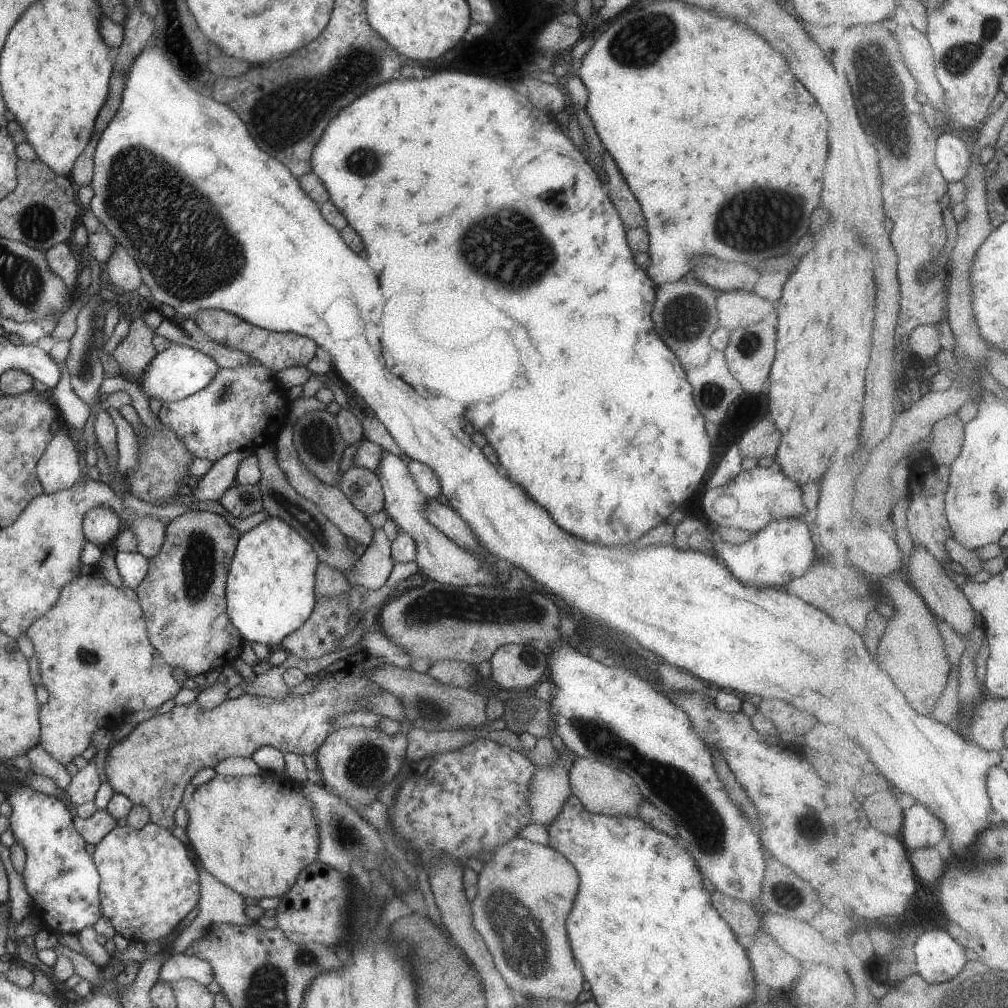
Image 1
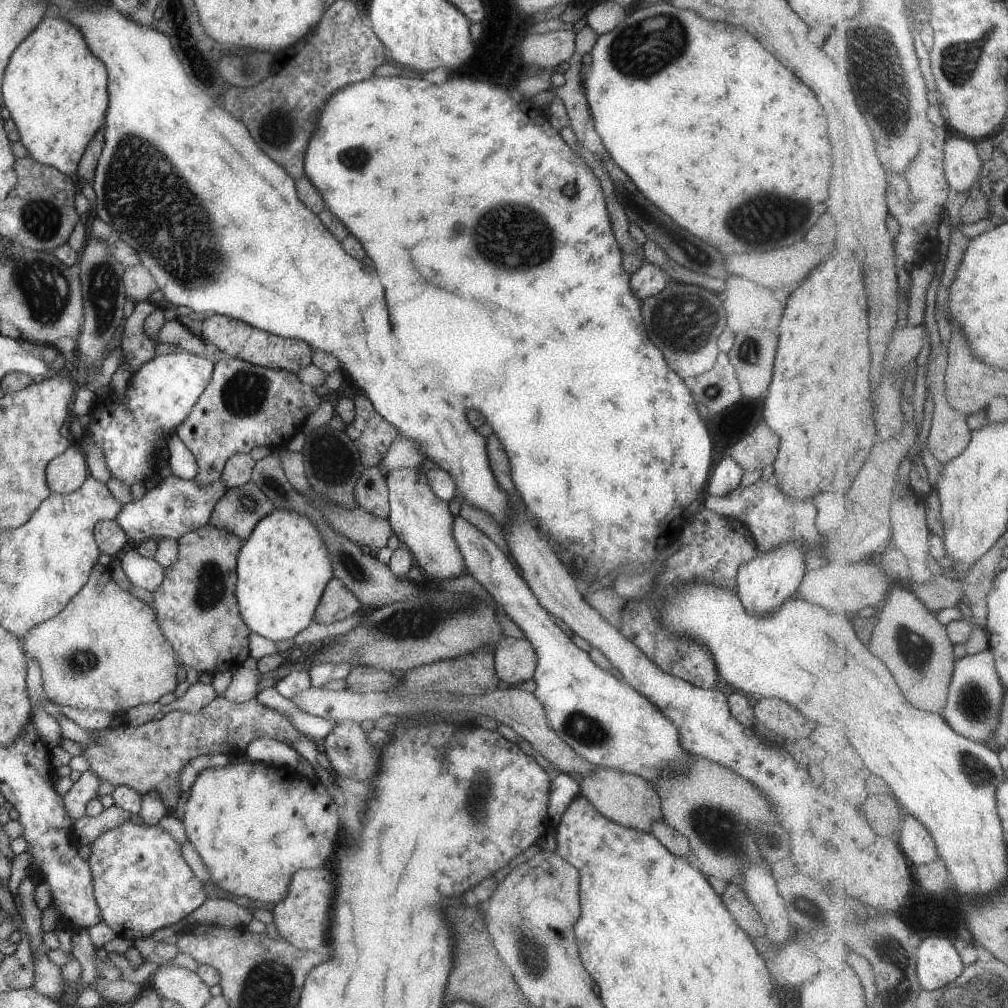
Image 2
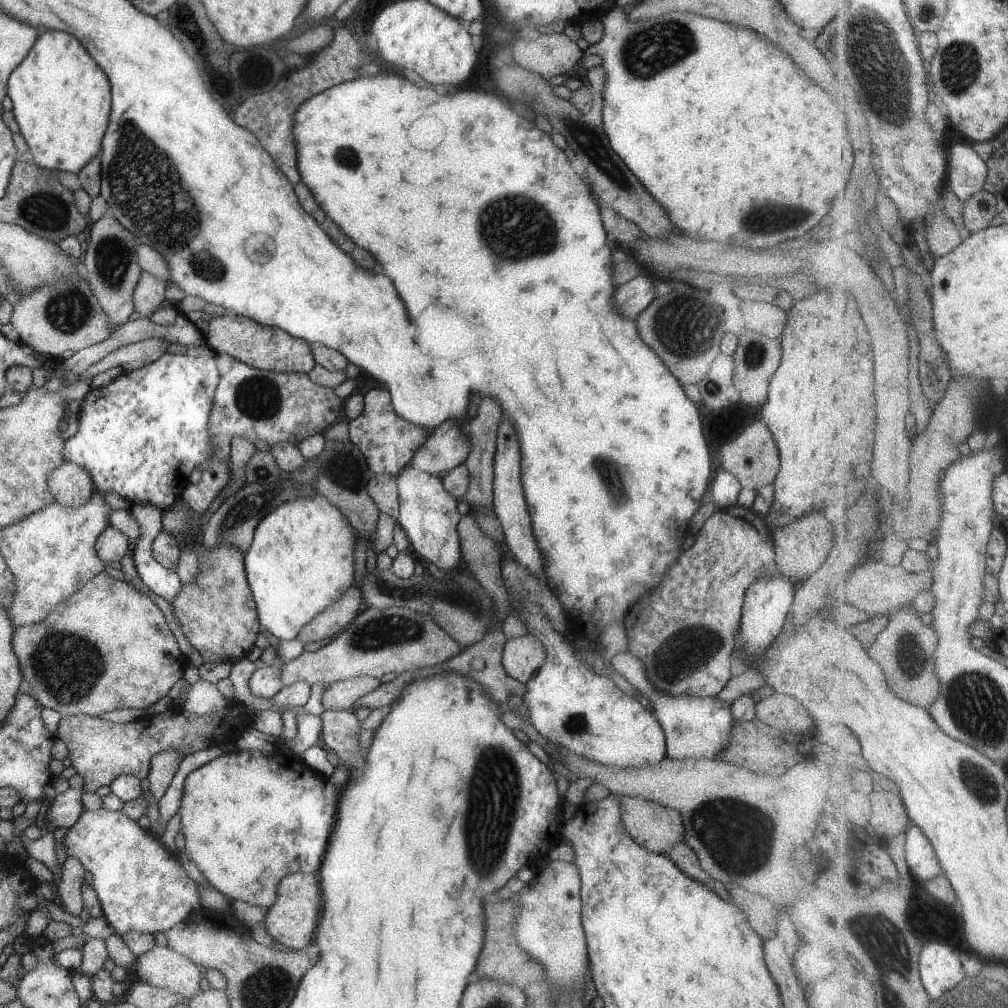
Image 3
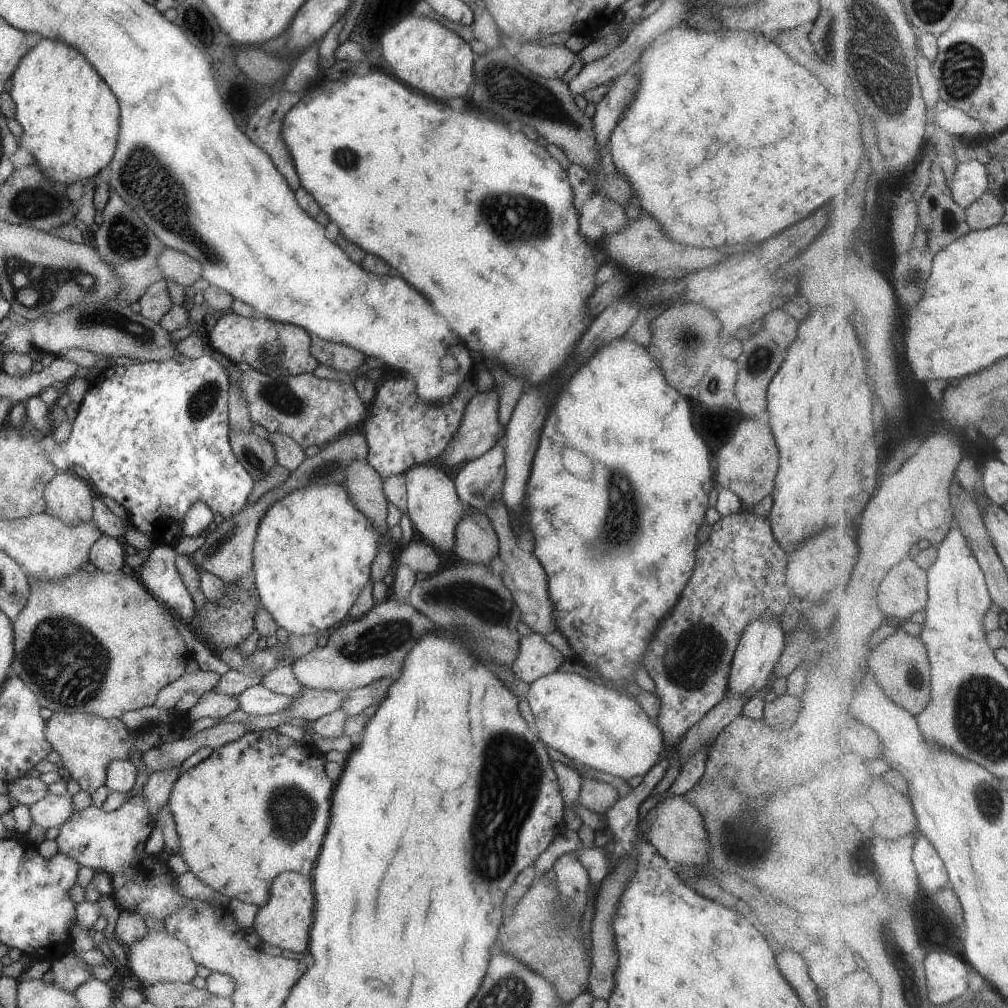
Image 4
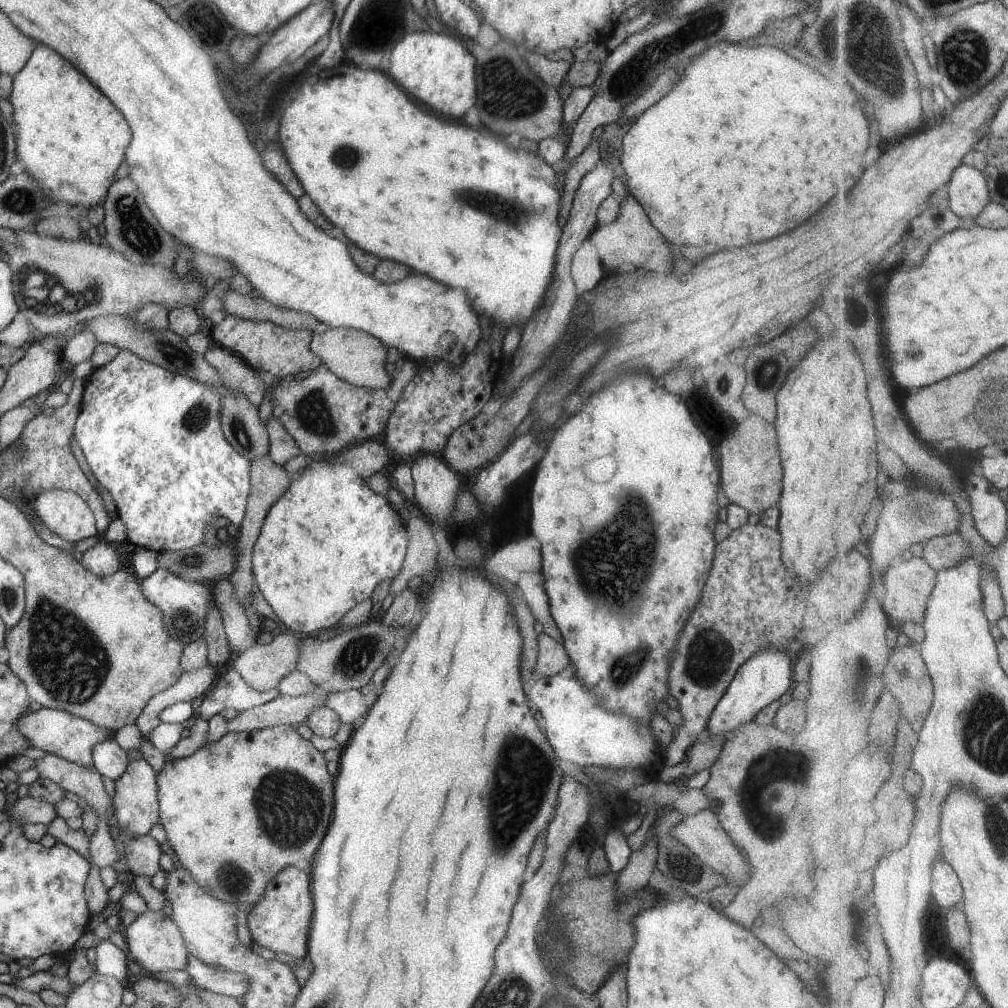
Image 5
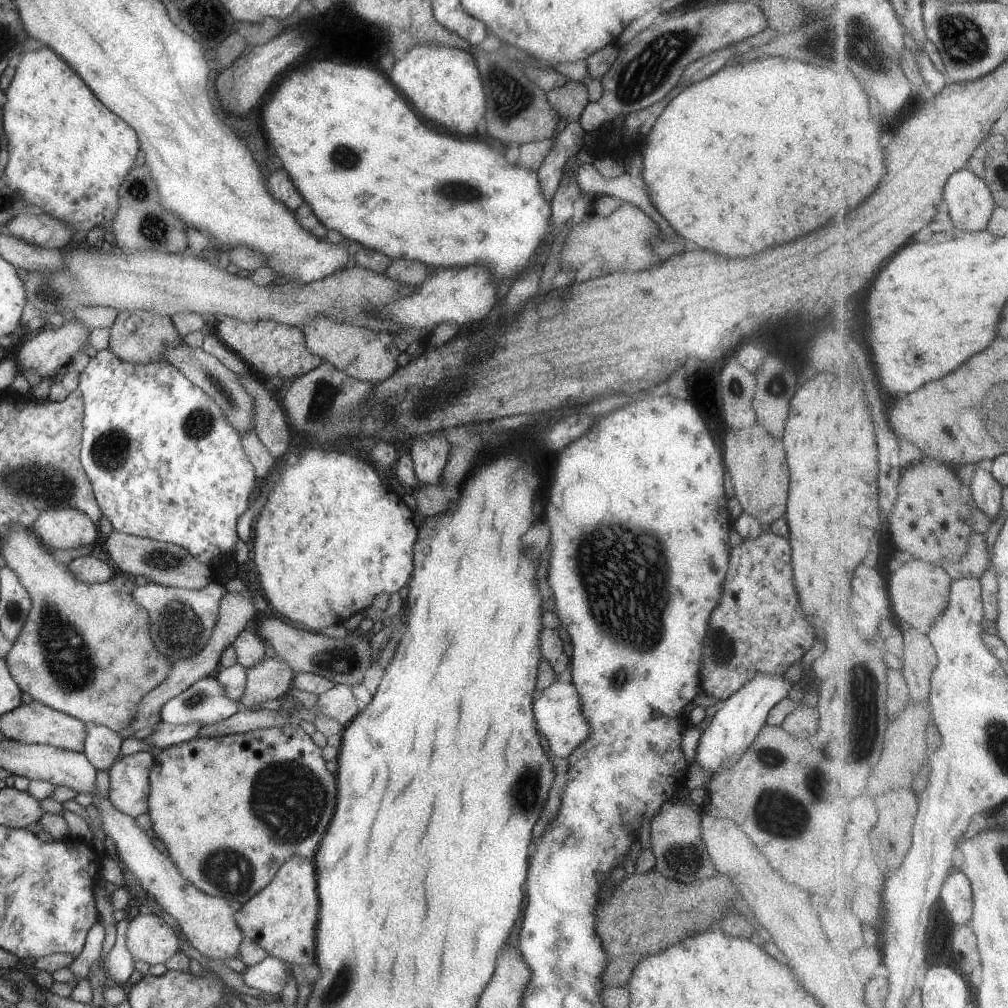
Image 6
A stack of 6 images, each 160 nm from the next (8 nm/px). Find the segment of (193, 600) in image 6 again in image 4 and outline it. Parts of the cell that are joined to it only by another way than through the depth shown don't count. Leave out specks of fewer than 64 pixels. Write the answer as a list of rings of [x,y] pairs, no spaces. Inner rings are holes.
[[[157,544],[134,572],[144,588],[165,608],[175,610],[183,626],[192,624],[194,602],[174,565],[176,549]]]

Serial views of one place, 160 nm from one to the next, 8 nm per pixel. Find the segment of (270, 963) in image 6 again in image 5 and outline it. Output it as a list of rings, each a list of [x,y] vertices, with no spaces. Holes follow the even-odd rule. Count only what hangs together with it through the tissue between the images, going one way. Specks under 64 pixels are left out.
[[[189,954],[184,969],[199,990],[205,989],[240,1000],[249,986],[246,974],[226,971],[223,968],[211,968]]]

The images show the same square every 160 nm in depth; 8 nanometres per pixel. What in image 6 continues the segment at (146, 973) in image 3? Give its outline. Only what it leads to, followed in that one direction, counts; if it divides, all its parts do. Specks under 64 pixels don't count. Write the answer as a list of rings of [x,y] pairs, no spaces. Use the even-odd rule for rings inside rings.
[[[138,912],[133,916],[127,925],[125,942],[132,959],[149,966],[164,964],[178,951],[177,936],[160,916],[152,913]]]

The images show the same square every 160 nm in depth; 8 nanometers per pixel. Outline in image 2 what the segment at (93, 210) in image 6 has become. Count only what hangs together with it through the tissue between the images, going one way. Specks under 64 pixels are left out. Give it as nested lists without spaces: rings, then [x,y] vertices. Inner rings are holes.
[[[45,16],[37,28],[11,53],[4,68],[1,96],[29,156],[41,165],[49,165],[74,177],[84,148],[104,124],[108,106],[106,88],[105,65],[88,49],[80,30],[67,20]]]

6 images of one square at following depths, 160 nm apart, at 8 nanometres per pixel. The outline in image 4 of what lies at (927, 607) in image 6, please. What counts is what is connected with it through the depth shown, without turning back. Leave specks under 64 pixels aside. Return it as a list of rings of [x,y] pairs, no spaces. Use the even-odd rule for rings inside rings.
[[[905,559],[894,566],[882,580],[878,592],[878,605],[888,620],[898,624],[906,622],[917,612],[924,611],[928,605],[928,571],[924,571],[914,559]]]

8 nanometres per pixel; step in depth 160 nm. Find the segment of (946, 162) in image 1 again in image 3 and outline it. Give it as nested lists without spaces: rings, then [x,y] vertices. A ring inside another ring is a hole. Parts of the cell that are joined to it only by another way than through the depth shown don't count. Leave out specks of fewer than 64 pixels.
[[[955,144],[951,147],[948,166],[947,180],[963,204],[984,189],[989,167],[969,144]]]

